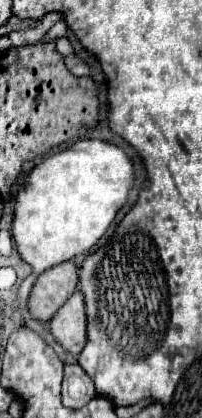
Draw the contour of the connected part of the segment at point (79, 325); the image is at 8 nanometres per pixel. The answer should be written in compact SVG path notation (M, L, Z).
M75 291L67 303L53 315L49 321L49 331L53 339L71 355L79 355L87 331L85 331L85 311L83 311L83 295Z

